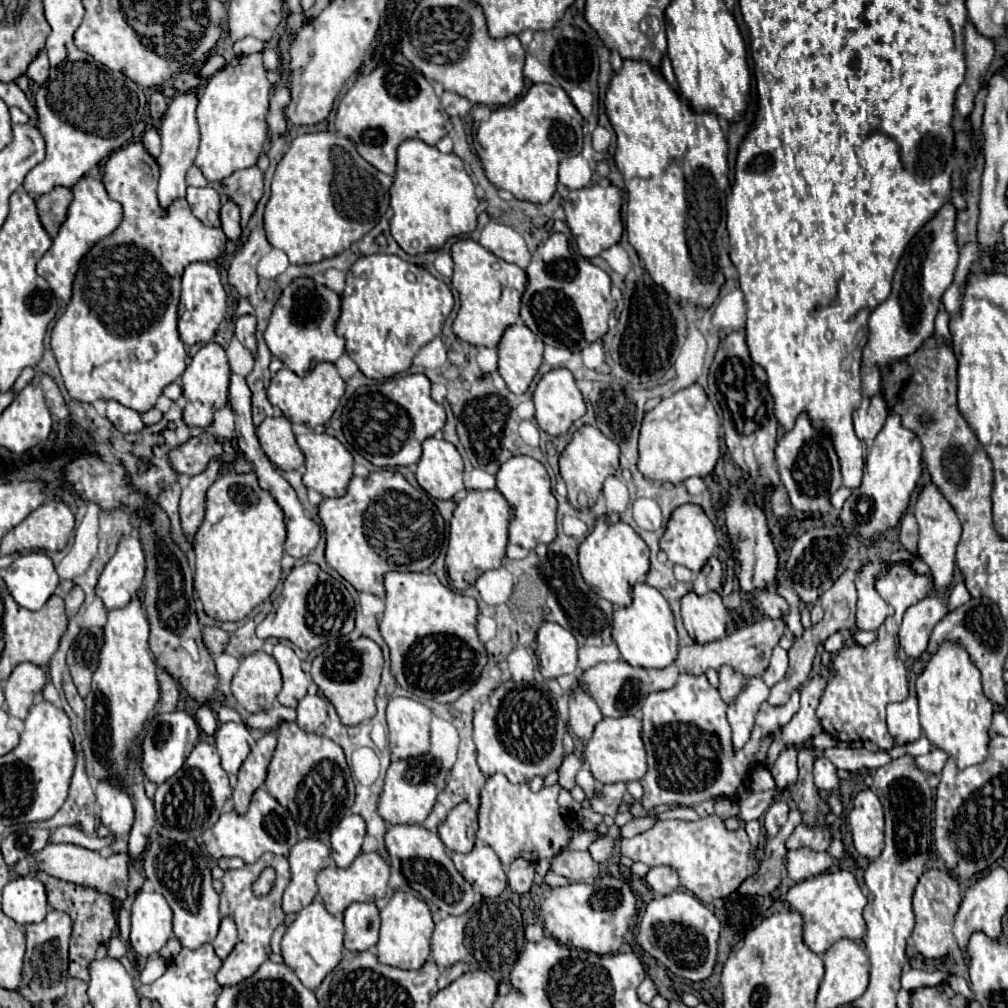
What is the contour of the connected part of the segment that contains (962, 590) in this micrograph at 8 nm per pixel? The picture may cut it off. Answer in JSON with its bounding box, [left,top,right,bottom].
[949,583,971,611]

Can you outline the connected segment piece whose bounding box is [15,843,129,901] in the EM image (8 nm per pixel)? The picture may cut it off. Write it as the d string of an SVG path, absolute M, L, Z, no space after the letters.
M47 843L45 849L21 859L15 865L15 869L17 869L19 875L27 875L27 873L33 873L33 871L41 869L41 871L57 877L57 879L97 889L99 893L111 895L113 899L119 899L119 901L127 899L127 883L129 883L129 855L127 853L101 855L97 851L91 851L91 849L85 849L85 847L79 847L79 845Z

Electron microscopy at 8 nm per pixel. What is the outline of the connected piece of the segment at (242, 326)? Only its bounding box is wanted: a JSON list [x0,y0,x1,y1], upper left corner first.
[235,315,257,357]

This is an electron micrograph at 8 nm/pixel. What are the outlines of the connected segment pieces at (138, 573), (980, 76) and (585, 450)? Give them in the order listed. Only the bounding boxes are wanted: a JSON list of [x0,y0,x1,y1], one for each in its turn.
[[95,537,145,609],[955,25,993,115],[559,425,619,509]]

